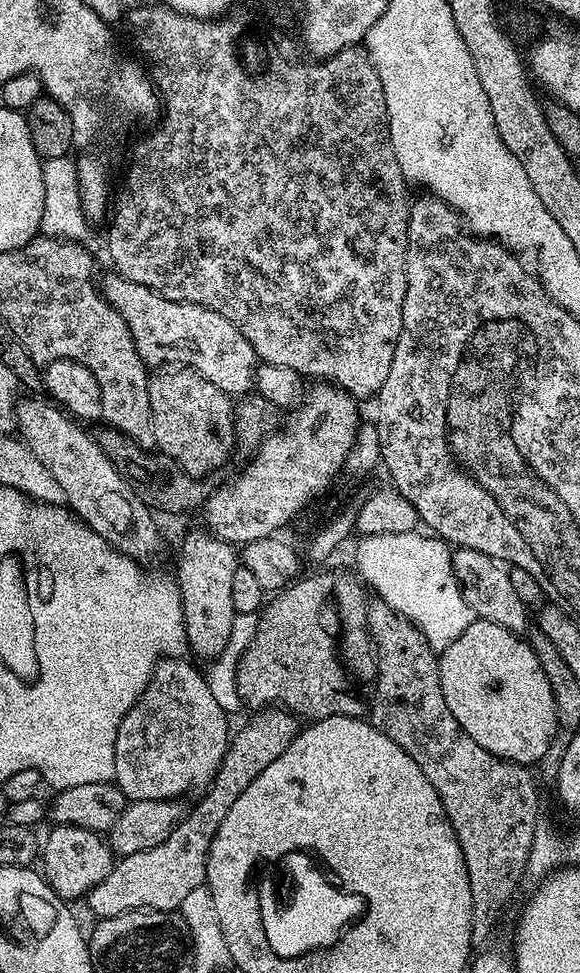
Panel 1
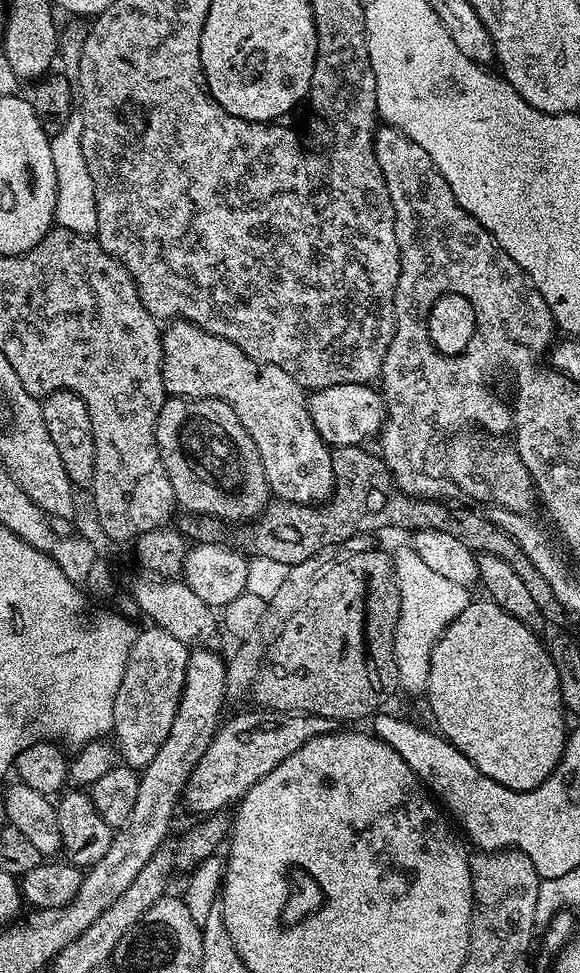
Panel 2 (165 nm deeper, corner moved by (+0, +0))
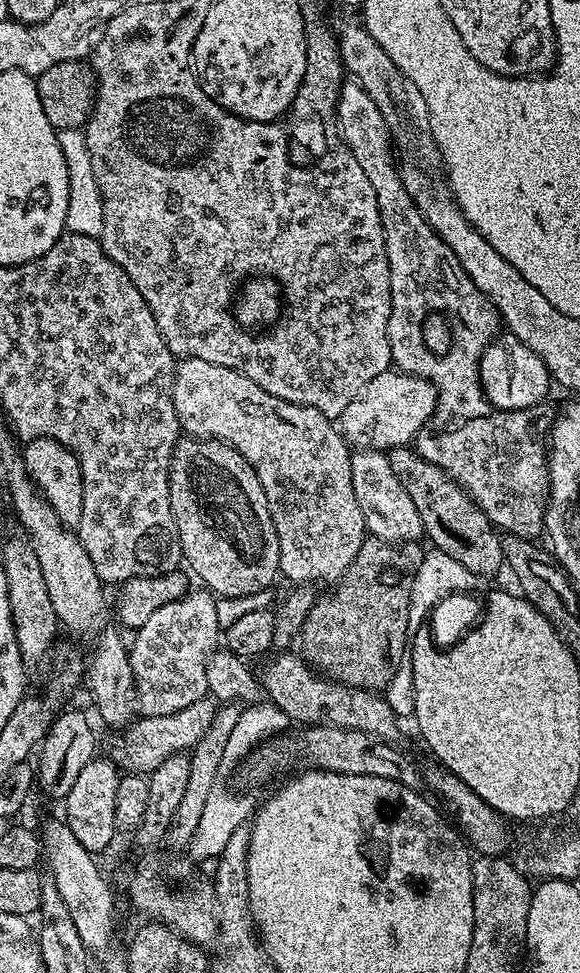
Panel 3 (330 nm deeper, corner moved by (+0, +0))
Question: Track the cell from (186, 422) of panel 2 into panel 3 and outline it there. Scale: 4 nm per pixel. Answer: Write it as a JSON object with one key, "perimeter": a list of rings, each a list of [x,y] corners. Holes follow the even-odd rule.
{"perimeter":[[[181,438],[176,441],[170,462],[170,510],[178,526],[180,555],[185,565],[192,567],[191,575],[201,580],[203,587],[217,597],[242,599],[273,587],[280,576],[278,534],[270,518],[266,494],[258,474],[229,444],[220,440]]]}

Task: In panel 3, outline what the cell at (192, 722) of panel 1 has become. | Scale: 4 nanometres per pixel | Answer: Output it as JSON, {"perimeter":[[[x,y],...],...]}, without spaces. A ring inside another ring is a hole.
{"perimeter":[[[190,590],[182,598],[174,602],[166,602],[140,628],[135,629],[133,640],[130,640],[130,666],[136,683],[136,703],[140,716],[173,716],[180,710],[186,710],[190,702],[198,702],[209,695],[206,682],[206,666],[209,656],[217,647],[216,635],[221,635],[215,610],[217,597],[207,590]]]}

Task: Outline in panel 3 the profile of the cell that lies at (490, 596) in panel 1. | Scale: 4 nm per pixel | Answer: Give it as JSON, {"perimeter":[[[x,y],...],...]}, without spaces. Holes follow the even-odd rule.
{"perimeter":[[[374,448],[353,451],[350,478],[354,486],[354,498],[358,498],[358,506],[364,515],[364,527],[371,535],[373,532],[376,540],[403,544],[419,541],[424,536],[422,518],[418,518],[418,510],[410,494],[406,494],[406,486],[402,486],[402,482],[398,482],[398,474],[390,470],[390,462],[383,451]]]}

